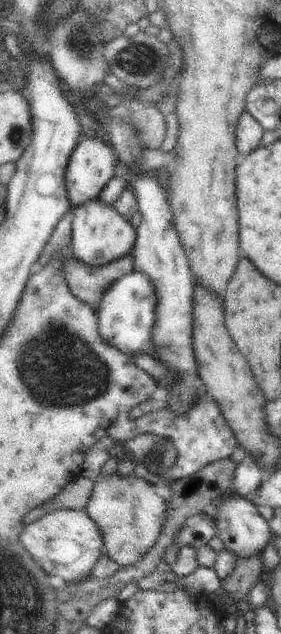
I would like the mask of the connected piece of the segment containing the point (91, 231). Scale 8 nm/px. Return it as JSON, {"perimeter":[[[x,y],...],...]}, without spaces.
{"perimeter":[[[96,201],[83,204],[74,211],[72,225],[72,248],[76,258],[88,266],[110,266],[113,262],[122,260],[124,256],[132,254],[139,240],[139,230],[132,226],[115,206],[108,206]]]}

